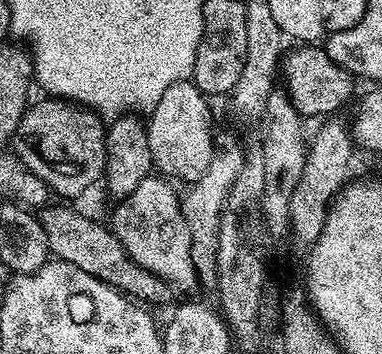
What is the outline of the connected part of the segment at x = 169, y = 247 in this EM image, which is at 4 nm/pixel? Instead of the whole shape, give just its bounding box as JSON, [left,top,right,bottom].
[109,174,198,292]

